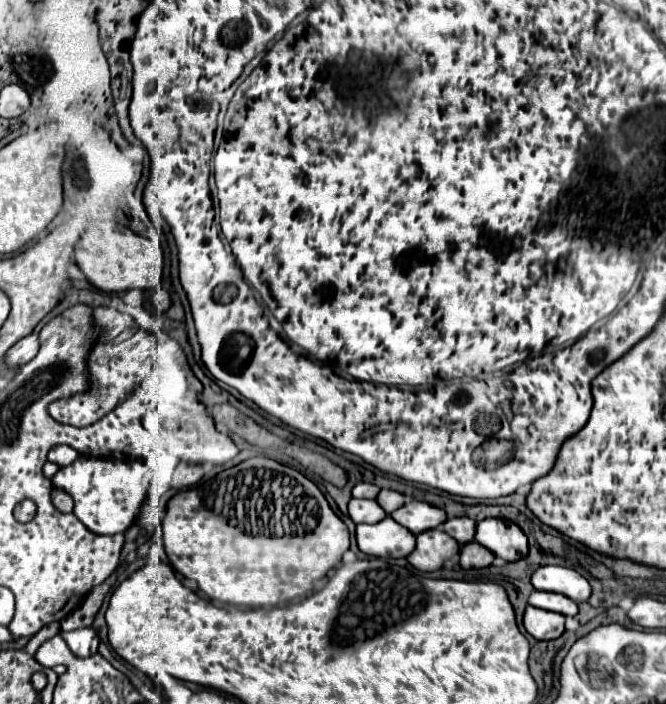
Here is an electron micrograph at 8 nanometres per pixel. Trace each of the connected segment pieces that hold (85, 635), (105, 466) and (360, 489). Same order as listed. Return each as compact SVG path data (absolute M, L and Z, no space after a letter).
M87 627L87 629L75 629L75 631L61 631L59 633L65 643L69 645L69 649L75 653L75 657L91 657L97 653L99 647L99 637L95 633L95 629Z
M77 457L71 465L61 467L53 477L53 485L67 491L75 501L75 517L95 535L107 535L107 529L127 529L135 515L139 513L149 485L149 469L139 461L115 461L115 459L99 459L99 457Z
M357 483L353 487L353 497L365 497L365 499L375 499L379 493L379 487L373 483Z

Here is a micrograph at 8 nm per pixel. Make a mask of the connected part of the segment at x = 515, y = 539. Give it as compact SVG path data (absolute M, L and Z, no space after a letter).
M493 517L479 521L475 541L505 561L517 561L527 555L527 537L513 521Z

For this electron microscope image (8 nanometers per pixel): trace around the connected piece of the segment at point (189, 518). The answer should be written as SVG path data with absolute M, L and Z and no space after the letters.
M253 457L253 459L249 459L249 461L245 461L237 467L221 471L217 477L203 481L189 491L181 491L181 493L173 495L167 503L167 513L165 513L165 519L163 519L163 531L165 531L165 551L167 551L169 561L175 567L175 571L179 571L187 579L195 579L199 589L211 601L221 601L221 603L229 603L229 605L237 605L237 607L239 605L275 607L279 603L291 601L295 597L305 597L313 589L313 581L317 581L319 577L323 579L327 575L327 571L333 569L341 561L341 555L349 549L347 525L333 513L333 509L329 507L329 503L325 501L325 497L317 489L317 485L313 481L309 481L305 475L301 475L299 471L295 471L287 465L281 465L273 459L267 459L267 457Z

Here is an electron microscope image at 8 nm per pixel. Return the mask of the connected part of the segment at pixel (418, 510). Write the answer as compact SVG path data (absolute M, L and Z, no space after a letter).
M409 501L409 503L401 505L399 509L395 509L391 513L391 517L399 525L409 529L413 535L419 535L427 529L435 529L437 525L441 525L447 519L443 509L423 503L423 501Z

